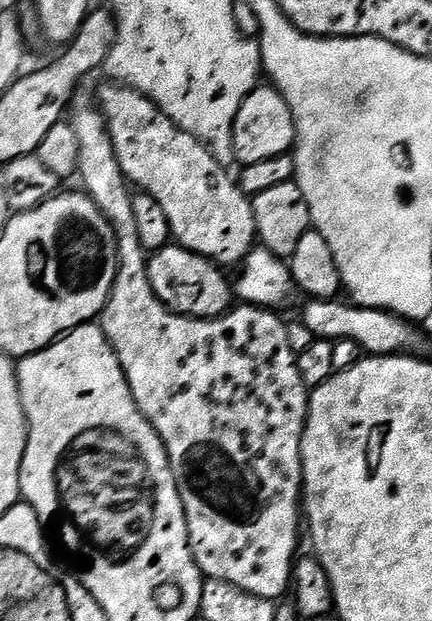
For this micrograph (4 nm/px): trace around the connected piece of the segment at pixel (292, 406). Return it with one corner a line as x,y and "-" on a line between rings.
77,92
70,104
70,120
74,127
74,135
78,138
78,181
81,181
83,192
106,215
106,219
114,227
114,235
118,243
118,275
114,279
114,287
110,291
110,299
98,324
104,330
106,339
118,355
118,363
130,383
130,391
134,395
134,403
138,403
138,411
146,415
146,419
158,431
162,443
168,452
172,470
176,472
176,482
180,498
184,504
184,514
188,524
188,545
196,560
196,566
205,578
222,579
226,583
234,583
234,587
242,587
242,591
250,591
250,595
265,597
271,601
283,598
289,592
294,581
294,562
297,560
296,536
302,533
302,494
304,492
304,468
302,467
302,435
308,422
308,399
310,391
302,383
302,375
296,362
298,354
290,347
288,326
270,309
262,309
259,305
237,304
228,310
223,317
184,317
166,308
158,299
148,274
149,254
142,247
142,239
138,239
138,223
134,223
134,193
126,180
122,167
118,163
118,155
114,151
114,143
110,139
108,124
100,111
100,106
88,93

